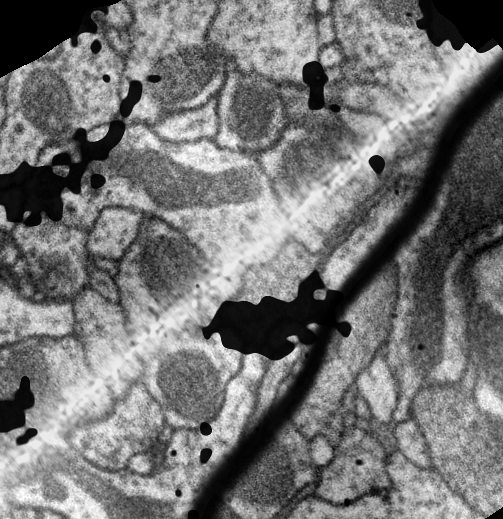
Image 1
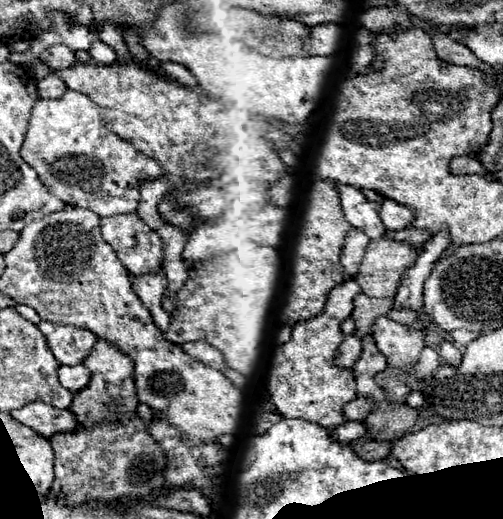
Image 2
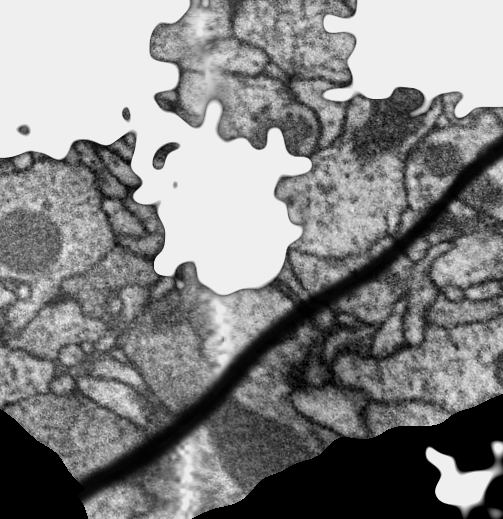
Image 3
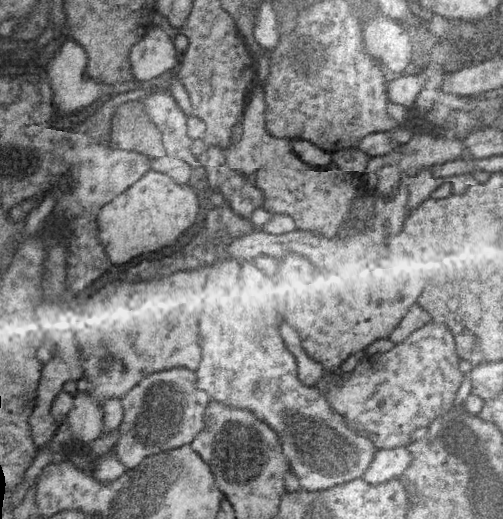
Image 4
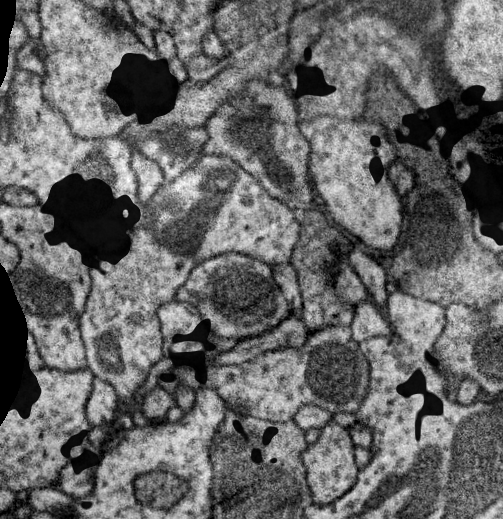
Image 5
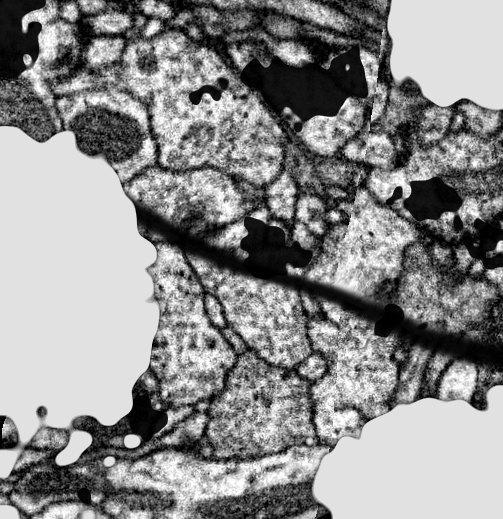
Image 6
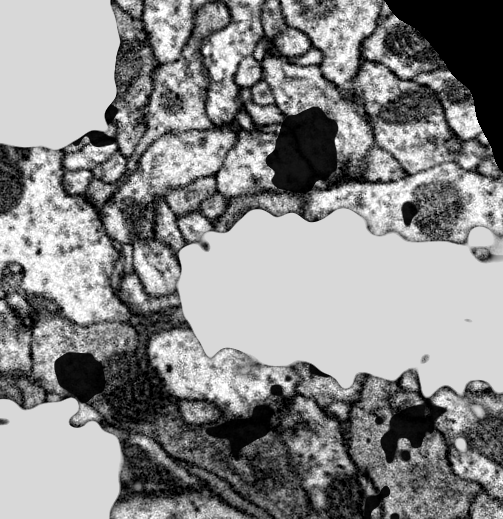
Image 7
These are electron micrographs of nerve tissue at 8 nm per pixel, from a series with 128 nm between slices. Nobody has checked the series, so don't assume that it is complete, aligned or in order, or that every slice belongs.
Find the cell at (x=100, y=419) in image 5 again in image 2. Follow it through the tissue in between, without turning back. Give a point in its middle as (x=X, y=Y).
(x=75, y=379)

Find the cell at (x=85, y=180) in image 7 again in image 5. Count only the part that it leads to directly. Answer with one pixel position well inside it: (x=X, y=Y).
(x=361, y=436)

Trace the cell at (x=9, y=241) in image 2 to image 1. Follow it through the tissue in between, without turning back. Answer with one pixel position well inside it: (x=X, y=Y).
(x=120, y=41)

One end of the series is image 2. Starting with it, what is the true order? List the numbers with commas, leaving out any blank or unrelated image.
2, 6, 4, 3, 1, 5, 7

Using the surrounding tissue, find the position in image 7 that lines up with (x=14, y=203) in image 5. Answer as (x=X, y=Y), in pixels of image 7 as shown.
(x=489, y=165)

